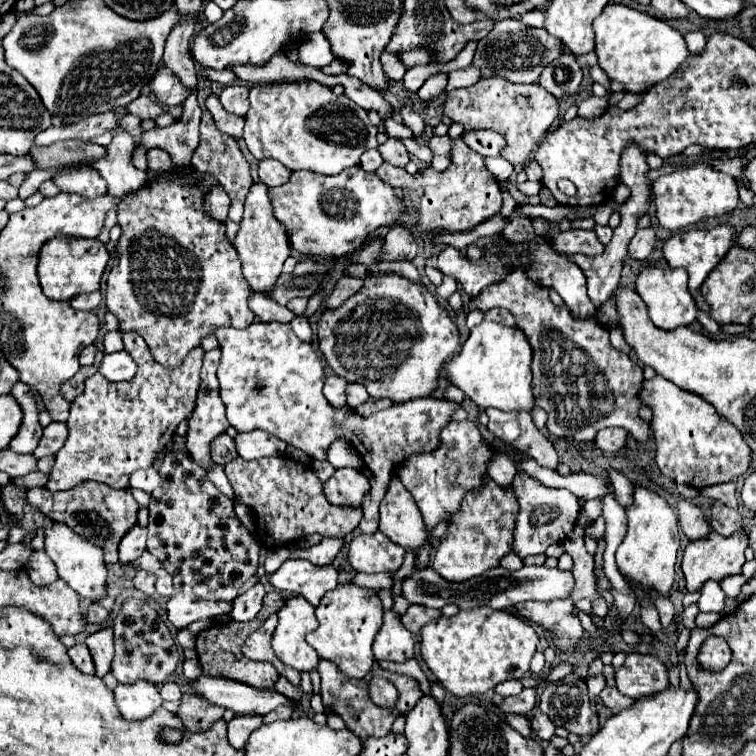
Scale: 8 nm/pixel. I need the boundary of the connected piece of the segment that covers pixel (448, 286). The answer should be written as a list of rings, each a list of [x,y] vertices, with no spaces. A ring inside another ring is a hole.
[[[444,277],[442,285],[436,289],[436,295],[438,295],[438,299],[448,299],[456,289],[458,289],[458,283],[452,277]]]

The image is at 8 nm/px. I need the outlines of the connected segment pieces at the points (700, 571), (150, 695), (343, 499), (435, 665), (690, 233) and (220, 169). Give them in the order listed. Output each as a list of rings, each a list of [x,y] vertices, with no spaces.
[[[712,533],[708,541],[688,543],[682,559],[686,589],[700,591],[708,579],[722,581],[724,577],[738,575],[746,563],[744,549],[744,533],[742,537],[720,537]]]
[[[138,681],[136,685],[118,685],[114,689],[114,697],[118,713],[126,721],[146,719],[162,705],[158,689],[146,681]]]
[[[336,469],[324,483],[324,495],[332,505],[348,505],[362,509],[364,497],[370,493],[370,481],[358,469]]]
[[[488,607],[458,611],[454,617],[440,617],[420,629],[420,655],[438,683],[456,697],[478,695],[508,679],[520,679],[536,653],[536,629],[506,613]]]
[[[718,225],[714,229],[688,229],[688,231],[680,231],[676,235],[672,235],[664,247],[662,247],[662,257],[666,259],[666,263],[670,267],[684,267],[690,275],[688,287],[690,291],[696,291],[704,279],[708,277],[708,273],[716,267],[716,263],[720,263],[720,259],[728,253],[728,249],[732,247],[732,235],[734,235],[734,227],[732,225]]]
[[[210,113],[202,115],[202,125],[200,125],[200,147],[196,149],[194,157],[192,157],[192,167],[198,169],[200,173],[208,173],[212,177],[218,179],[218,183],[224,187],[224,191],[230,195],[230,199],[242,199],[246,197],[250,185],[252,185],[252,177],[250,177],[250,167],[236,143],[236,139],[222,135]]]

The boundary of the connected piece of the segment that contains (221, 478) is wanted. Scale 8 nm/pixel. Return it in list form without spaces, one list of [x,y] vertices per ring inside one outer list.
[[[214,465],[214,469],[210,469],[210,471],[208,471],[208,479],[218,487],[218,491],[222,491],[226,497],[234,499],[234,489],[232,489],[232,485],[230,485],[228,477],[224,475],[224,467]]]

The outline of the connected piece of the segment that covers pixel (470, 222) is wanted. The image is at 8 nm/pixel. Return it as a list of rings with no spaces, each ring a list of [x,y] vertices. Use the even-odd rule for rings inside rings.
[[[462,137],[452,141],[452,163],[442,173],[428,167],[428,169],[416,173],[414,177],[408,177],[404,173],[402,175],[404,179],[400,179],[400,169],[390,167],[388,163],[384,163],[376,173],[380,179],[388,181],[392,187],[398,187],[398,183],[400,183],[402,187],[412,187],[412,189],[424,191],[424,197],[420,203],[420,217],[418,217],[418,229],[422,233],[426,233],[426,231],[428,233],[430,231],[450,231],[450,233],[470,231],[478,223],[494,217],[502,205],[502,193],[500,193],[500,187],[498,187],[494,175],[484,167],[482,155],[468,149],[468,145],[464,145]]]

